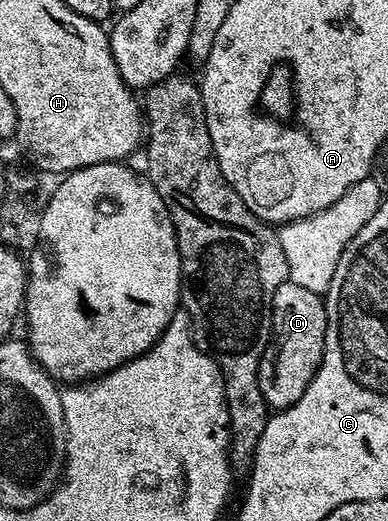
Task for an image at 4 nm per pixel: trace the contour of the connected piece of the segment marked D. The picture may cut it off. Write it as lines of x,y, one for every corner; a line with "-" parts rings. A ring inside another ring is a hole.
284,281
278,291
274,291
272,300
272,315
270,318
270,336
268,346
264,349
264,354
258,367
258,387
266,399
266,403
273,410
289,409
310,387
314,379
316,369
322,363
324,354
324,344
326,343
326,307
324,297
314,291
306,291
306,287
298,287
298,283

